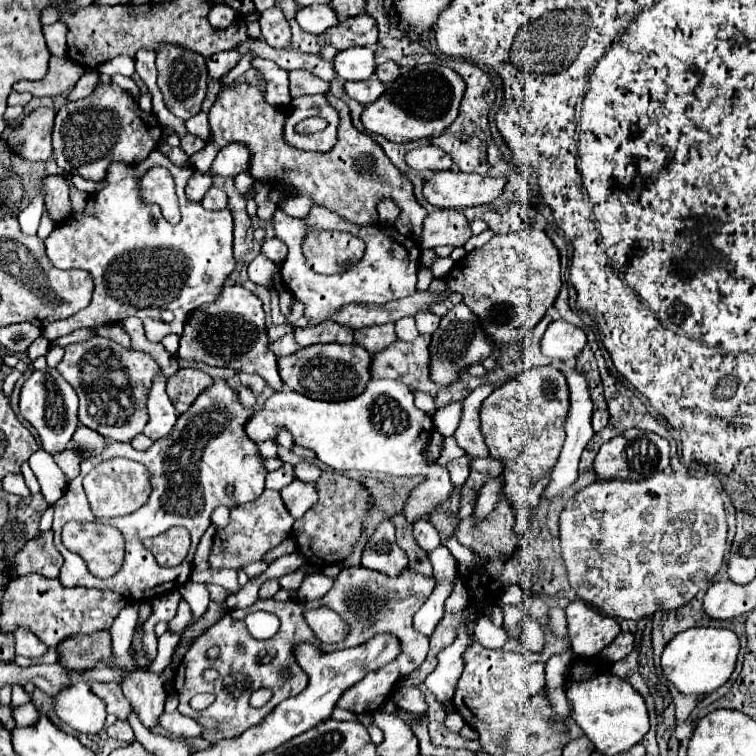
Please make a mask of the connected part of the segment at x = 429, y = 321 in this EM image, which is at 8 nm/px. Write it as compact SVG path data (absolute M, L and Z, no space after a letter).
M420 312L420 314L416 314L416 326L418 326L418 330L422 334L434 332L438 328L438 322L440 322L440 318L436 314L432 314L432 312Z

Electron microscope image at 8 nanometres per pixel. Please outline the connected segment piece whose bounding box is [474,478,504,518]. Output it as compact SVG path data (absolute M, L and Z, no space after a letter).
M492 478L482 490L480 490L480 496L478 496L478 502L476 502L476 508L474 508L474 516L476 518L484 518L492 512L492 508L496 506L498 502L498 492L502 490L502 480L500 478Z

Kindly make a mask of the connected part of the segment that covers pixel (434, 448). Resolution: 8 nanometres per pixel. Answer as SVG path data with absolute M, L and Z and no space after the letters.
M432 432L432 440L428 442L428 448L424 448L424 456L426 460L438 460L440 452L442 452L442 436L438 432Z

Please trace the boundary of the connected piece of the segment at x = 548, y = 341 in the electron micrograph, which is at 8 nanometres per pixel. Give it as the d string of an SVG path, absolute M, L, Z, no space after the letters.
M554 320L541 340L541 352L552 360L574 360L582 348L586 346L586 334L582 328L576 328L574 324L566 320Z

